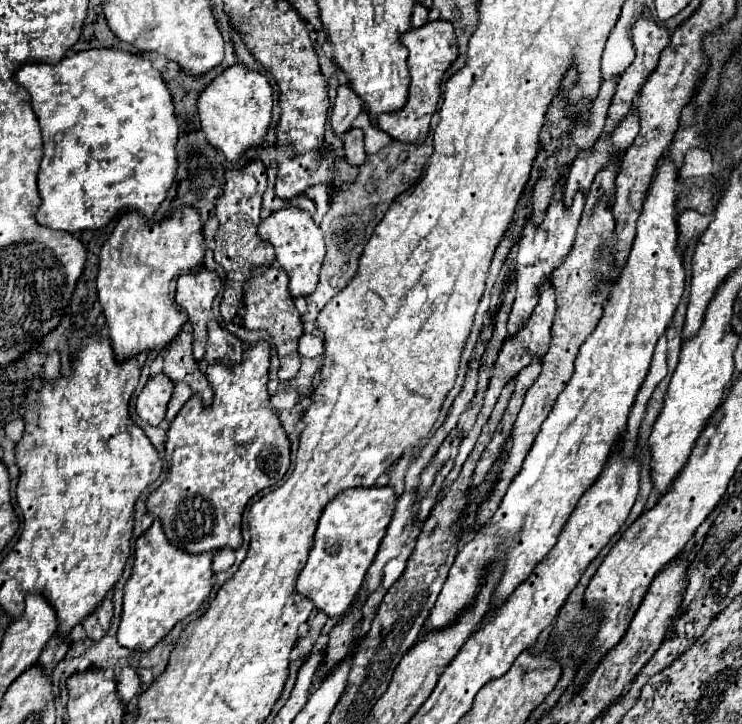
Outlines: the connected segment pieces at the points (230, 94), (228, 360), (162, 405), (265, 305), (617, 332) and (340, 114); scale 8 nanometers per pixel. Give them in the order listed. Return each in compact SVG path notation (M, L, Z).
M242 64L226 68L214 78L198 100L200 126L208 142L222 150L228 162L236 162L248 148L260 146L266 138L272 118L272 88L270 82Z
M216 320L208 322L208 346L206 356L200 360L200 370L206 372L208 364L220 362L226 366L234 366L242 360L242 344L228 330L220 328Z
M158 374L150 378L136 400L138 416L150 426L160 426L164 422L164 414L166 414L166 406L172 396L172 390L174 390L174 382L168 376Z
M278 266L258 268L252 272L250 284L246 284L246 298L244 298L244 326L248 332L266 330L276 346L278 358L280 358L280 370L278 378L280 382L290 382L298 368L300 368L300 354L298 354L298 340L302 336L302 320L298 310L294 308L294 300L290 300L288 294L288 276Z
M666 152L658 160L658 168L642 204L632 250L612 282L610 296L604 302L604 314L592 336L588 336L582 344L570 382L558 396L550 416L544 420L522 464L522 470L508 486L508 492L490 524L486 524L458 550L448 580L426 622L428 630L440 630L452 624L462 608L468 608L474 602L478 588L482 586L486 564L506 564L504 574L492 594L492 604L496 604L496 600L502 602L520 582L530 576L534 566L554 546L580 496L602 472L614 440L626 430L628 410L646 378L656 340L666 332L684 292L686 274L682 266L676 214L676 172L674 160L670 158L670 152Z
M348 82L340 84L336 100L334 100L334 112L330 118L334 132L342 136L346 130L350 130L354 124L354 118L362 112L362 108L364 108L364 102L362 98L356 96L352 86Z

